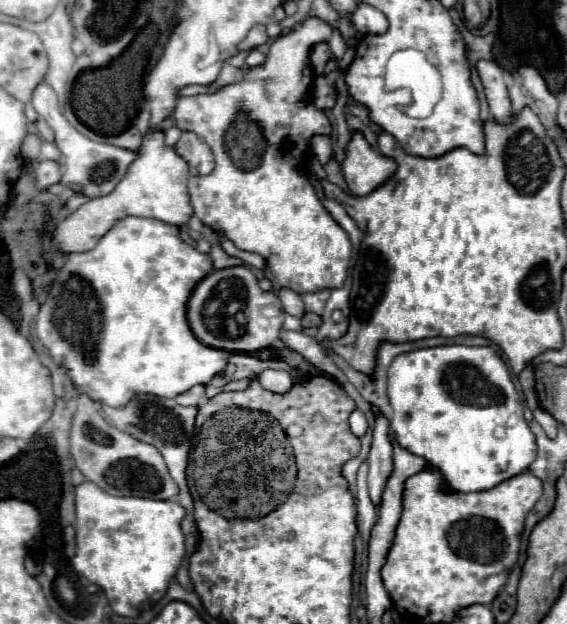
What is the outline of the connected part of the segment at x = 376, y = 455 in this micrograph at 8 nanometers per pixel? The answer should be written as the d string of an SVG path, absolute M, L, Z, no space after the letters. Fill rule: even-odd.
M376 417L370 455L368 455L368 465L370 465L368 487L370 487L370 497L374 505L380 503L380 493L384 491L386 479L392 473L392 441L390 441L388 429L384 429L384 419L386 417ZM380 429L384 429L384 441L376 441L376 433L380 433Z

